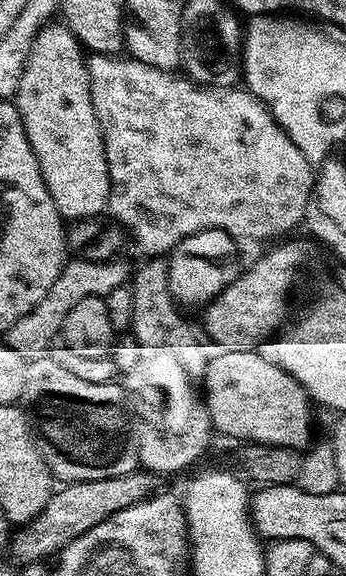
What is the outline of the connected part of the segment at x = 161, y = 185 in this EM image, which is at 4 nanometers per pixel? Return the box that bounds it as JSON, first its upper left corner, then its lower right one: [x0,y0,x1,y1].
[87,57,314,257]

